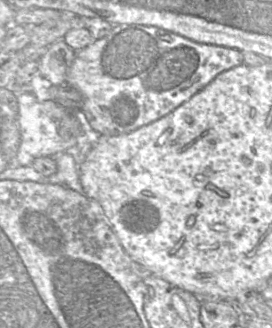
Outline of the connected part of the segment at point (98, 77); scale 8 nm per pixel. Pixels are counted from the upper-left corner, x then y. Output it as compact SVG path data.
M139 24L114 25L107 36L75 52L75 59L67 71L65 85L81 93L82 119L94 131L104 136L130 133L168 116L217 75L244 63L242 52L237 49L197 43L159 27Z

